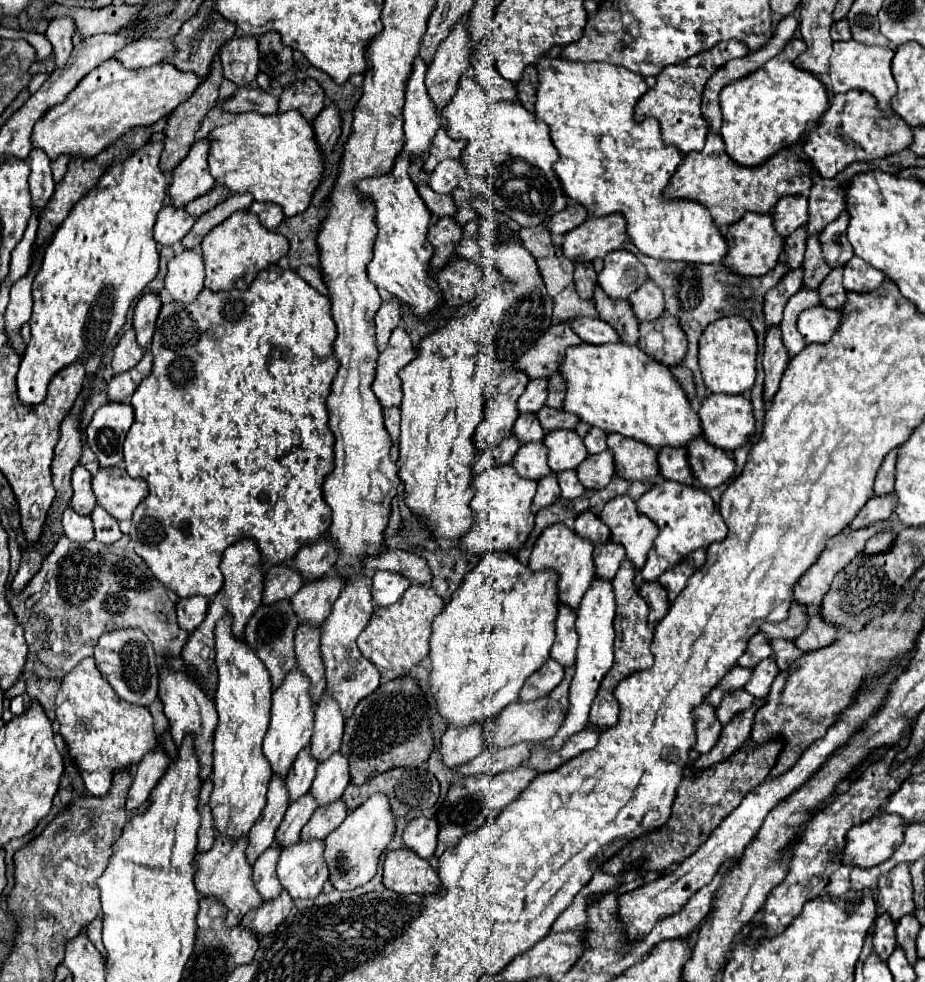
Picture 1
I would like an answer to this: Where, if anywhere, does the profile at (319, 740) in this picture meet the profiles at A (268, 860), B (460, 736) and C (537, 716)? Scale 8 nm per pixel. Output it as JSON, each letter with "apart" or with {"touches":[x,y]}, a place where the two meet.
{"A":"apart","B":"apart","C":"apart"}

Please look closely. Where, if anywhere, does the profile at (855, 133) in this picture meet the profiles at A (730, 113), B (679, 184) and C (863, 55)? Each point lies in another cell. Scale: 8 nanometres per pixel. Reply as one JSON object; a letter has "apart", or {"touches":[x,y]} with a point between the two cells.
{"A":{"touches":[822,115]},"B":{"touches":[810,163]},"C":{"touches":[867,92]}}

